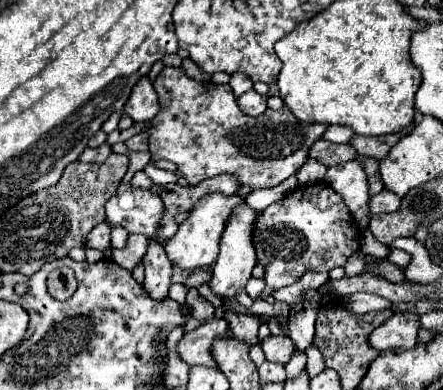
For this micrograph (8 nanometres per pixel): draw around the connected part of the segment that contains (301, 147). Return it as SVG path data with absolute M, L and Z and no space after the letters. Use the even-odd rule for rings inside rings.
M163 67L163 71L159 73L153 85L159 95L161 110L153 121L149 121L145 129L145 133L149 135L151 161L159 161L159 159L173 161L191 187L201 183L203 179L209 179L211 175L221 175L221 173L237 175L239 183L251 189L275 187L283 183L287 177L297 173L297 169L307 161L309 147L327 129L327 125L323 123L301 123L287 107L279 111L267 109L259 117L245 115L239 109L229 83L225 85L217 85L211 81L197 83L189 79L179 67Z

